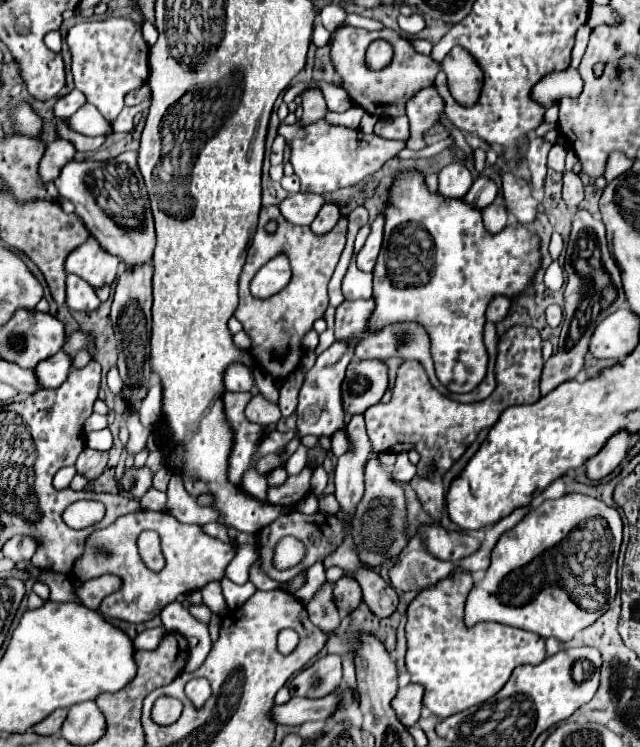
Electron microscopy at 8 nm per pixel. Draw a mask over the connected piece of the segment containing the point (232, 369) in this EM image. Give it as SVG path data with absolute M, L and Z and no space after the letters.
M230 364L224 370L224 386L226 386L226 390L234 390L234 392L238 392L238 390L252 392L254 380L252 380L250 370L244 364Z

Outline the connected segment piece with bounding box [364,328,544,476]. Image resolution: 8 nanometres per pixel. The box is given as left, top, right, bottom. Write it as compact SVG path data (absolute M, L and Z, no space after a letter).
M510 328L504 336L500 336L500 344L498 344L498 360L496 360L496 390L482 402L474 402L474 404L458 404L446 396L442 396L430 382L428 376L424 374L424 368L416 362L416 360L406 360L402 362L402 366L398 368L396 374L396 382L392 388L392 398L390 402L378 402L372 408L368 408L364 412L366 418L366 430L368 436L372 440L374 452L408 452L408 450L416 450L420 454L420 462L418 468L426 468L428 464L436 464L440 468L440 472L436 474L444 474L462 454L464 450L476 440L478 432L482 428L490 428L500 414L504 412L504 408L516 406L516 404L532 404L540 398L540 376L542 376L542 338L538 334L536 328Z

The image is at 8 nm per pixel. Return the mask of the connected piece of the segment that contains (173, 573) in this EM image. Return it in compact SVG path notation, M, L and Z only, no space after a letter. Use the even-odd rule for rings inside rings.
M138 510L126 516L120 516L114 524L108 528L96 530L86 538L84 554L74 562L70 576L86 582L92 578L98 578L102 574L116 574L122 578L122 590L110 594L100 604L100 614L124 622L148 622L156 614L162 612L162 608L178 598L178 594L186 594L192 590L204 588L212 580L220 580L224 576L226 566L236 554L234 544L224 544L218 538L208 536L200 524L182 524L168 512L154 512L154 510ZM144 530L155 530L160 535L163 554L167 557L164 570L158 574L148 570L144 562L140 560L136 538ZM94 546L104 546L110 556L102 556L94 552Z

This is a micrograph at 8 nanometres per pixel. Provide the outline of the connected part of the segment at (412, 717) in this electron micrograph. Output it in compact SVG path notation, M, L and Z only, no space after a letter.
M408 684L406 688L400 688L396 698L392 700L392 708L398 716L398 720L410 728L418 722L420 718L420 710L422 710L422 686L416 686L416 684Z

